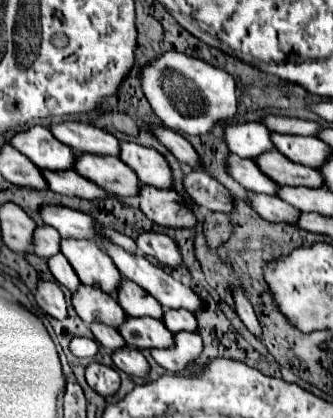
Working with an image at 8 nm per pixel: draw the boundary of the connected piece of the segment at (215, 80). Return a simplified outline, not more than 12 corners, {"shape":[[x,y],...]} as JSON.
{"shape":[[168,50],[140,66],[142,92],[174,132],[236,114],[234,78]]}

